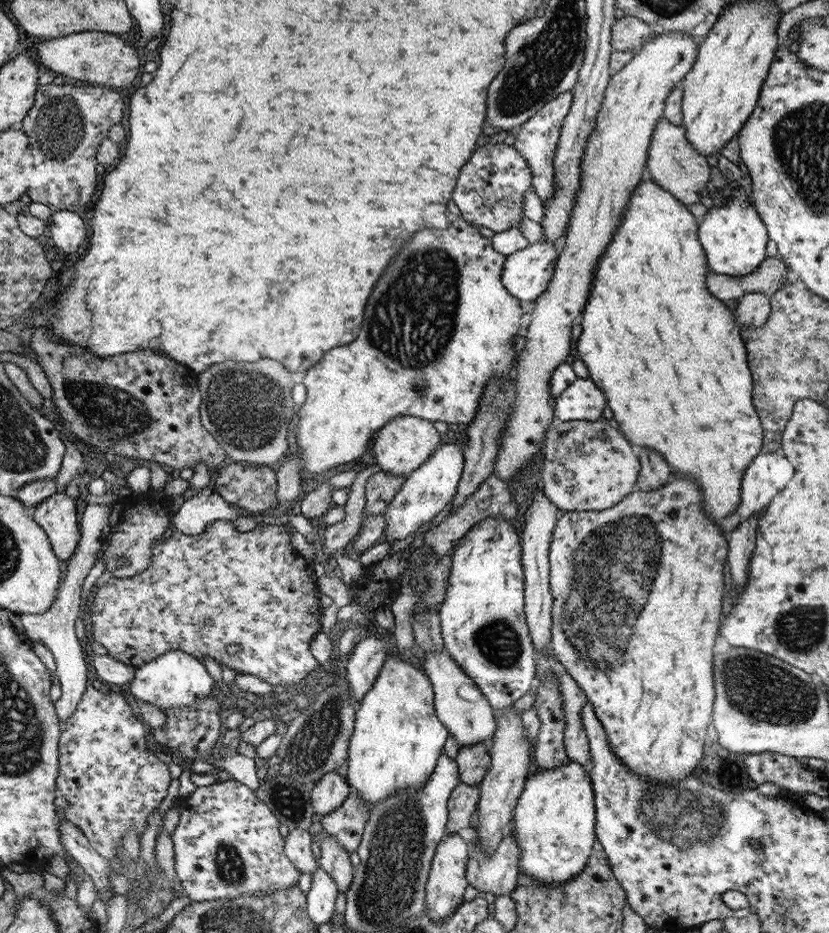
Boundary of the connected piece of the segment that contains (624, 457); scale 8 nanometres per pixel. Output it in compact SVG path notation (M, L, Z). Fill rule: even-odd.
M604 420L558 421L547 430L542 448L543 493L560 510L599 511L618 505L632 492L640 474L634 446Z

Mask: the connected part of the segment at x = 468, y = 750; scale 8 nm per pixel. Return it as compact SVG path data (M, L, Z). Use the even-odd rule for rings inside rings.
M488 742L466 745L459 748L456 756L459 768L459 779L472 788L483 784L484 778L491 769L491 755Z

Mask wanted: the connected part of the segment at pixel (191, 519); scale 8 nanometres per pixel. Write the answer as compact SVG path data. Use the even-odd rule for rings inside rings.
M211 484L195 491L196 494L185 499L179 511L172 516L174 528L184 534L200 534L211 522L216 520L233 521L244 515L253 515L227 503L213 491Z

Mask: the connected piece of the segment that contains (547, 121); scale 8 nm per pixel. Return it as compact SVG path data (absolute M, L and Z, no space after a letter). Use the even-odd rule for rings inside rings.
M572 92L559 94L554 101L547 102L534 117L515 130L513 146L530 163L533 178L531 185L535 194L542 199L544 206L545 202L550 202L551 198L558 192L558 183L556 183L556 152L560 138L562 138L564 122L566 122L567 114L570 112L573 102L574 94Z

